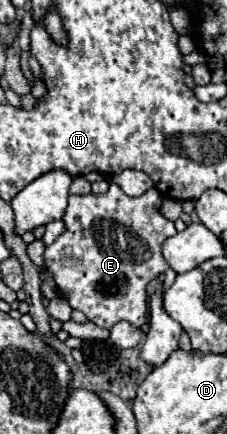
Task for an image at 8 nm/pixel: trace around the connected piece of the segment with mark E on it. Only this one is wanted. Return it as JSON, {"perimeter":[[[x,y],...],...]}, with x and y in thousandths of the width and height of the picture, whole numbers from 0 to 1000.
{"perimeter":[[[489,422],[463,449],[313,449],[278,495],[286,532],[198,569],[198,615],[233,629],[269,680],[322,712],[374,721],[392,740],[436,753],[489,758],[515,740],[568,740],[595,753],[630,753],[648,740],[648,675],[639,661],[665,643],[744,620],[709,588],[709,565],[736,546],[771,541],[771,518],[709,495],[718,449],[665,431],[621,454],[551,449],[524,426]]]}

